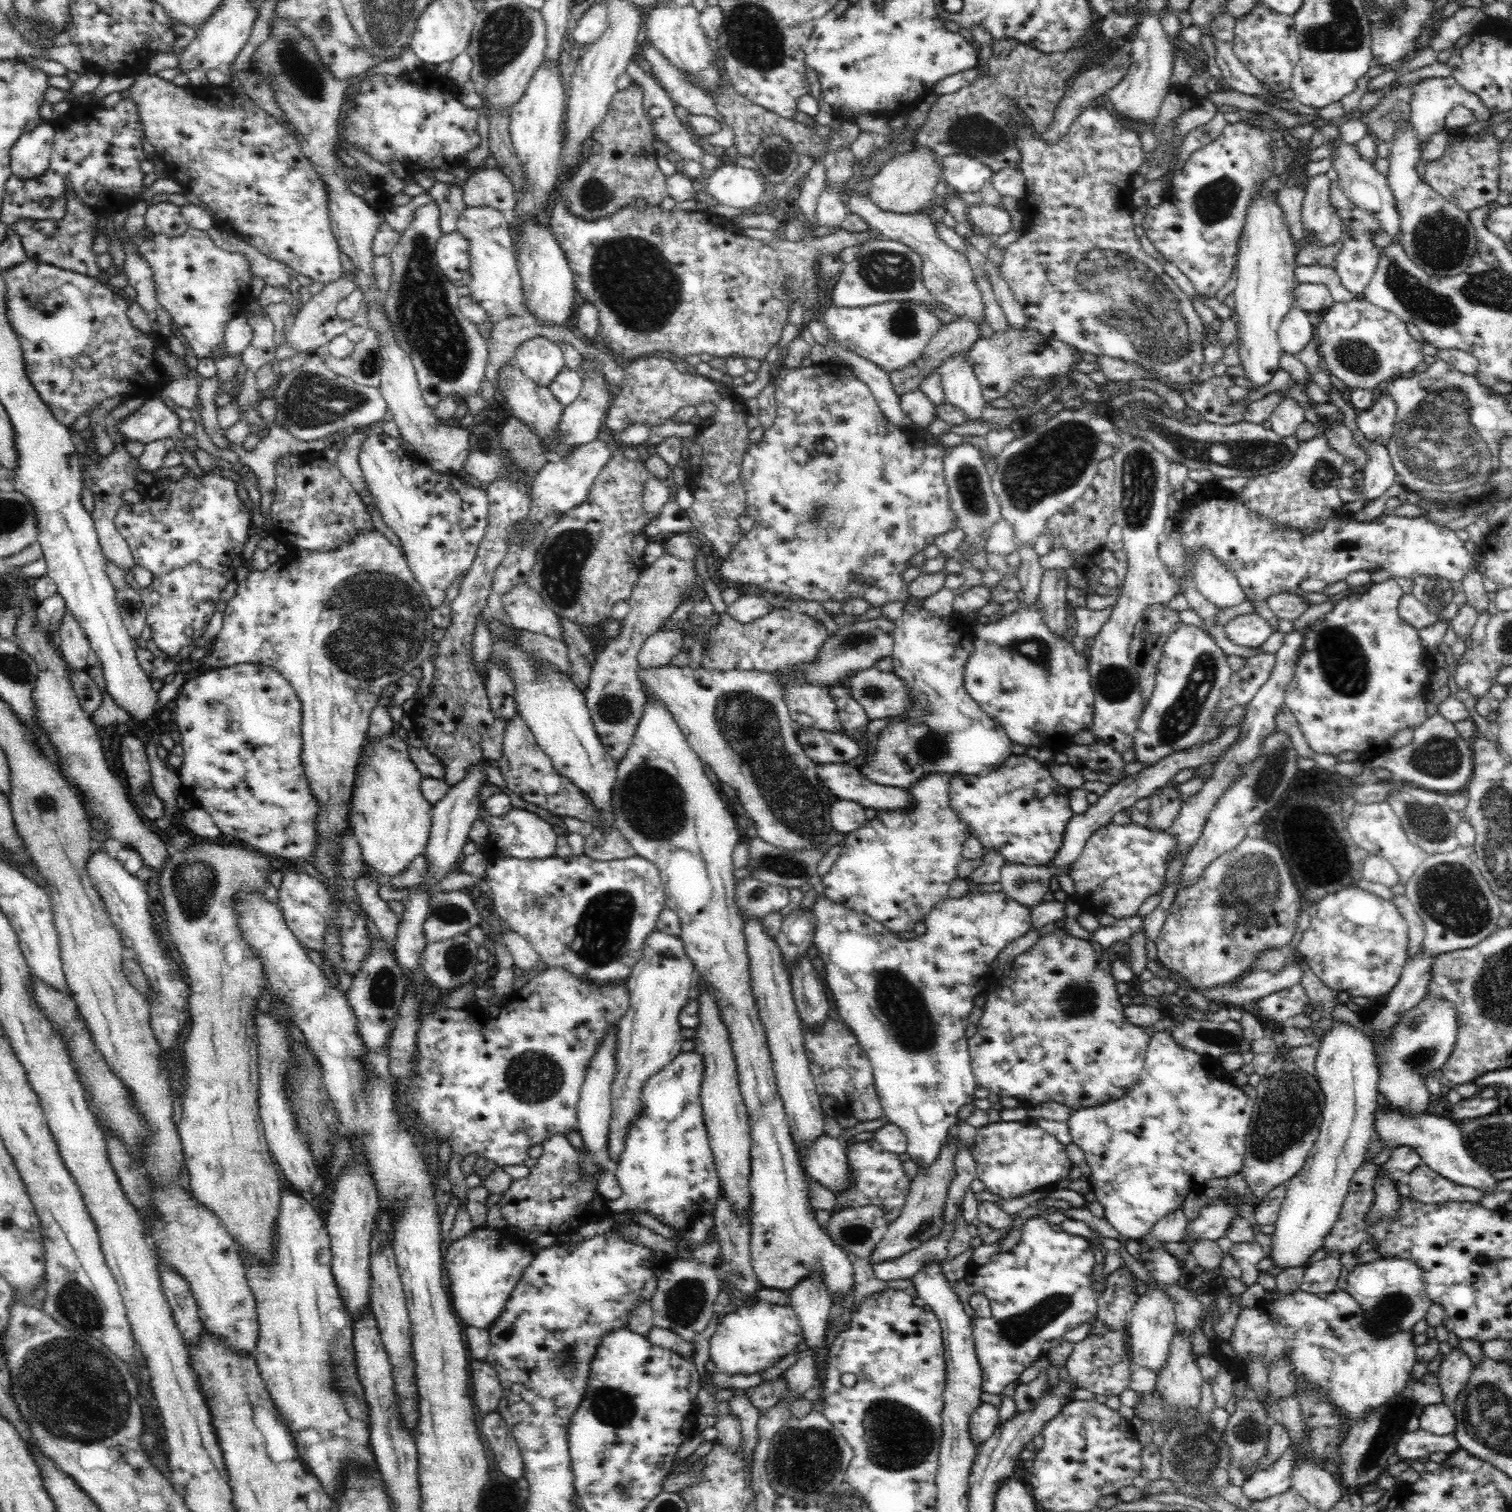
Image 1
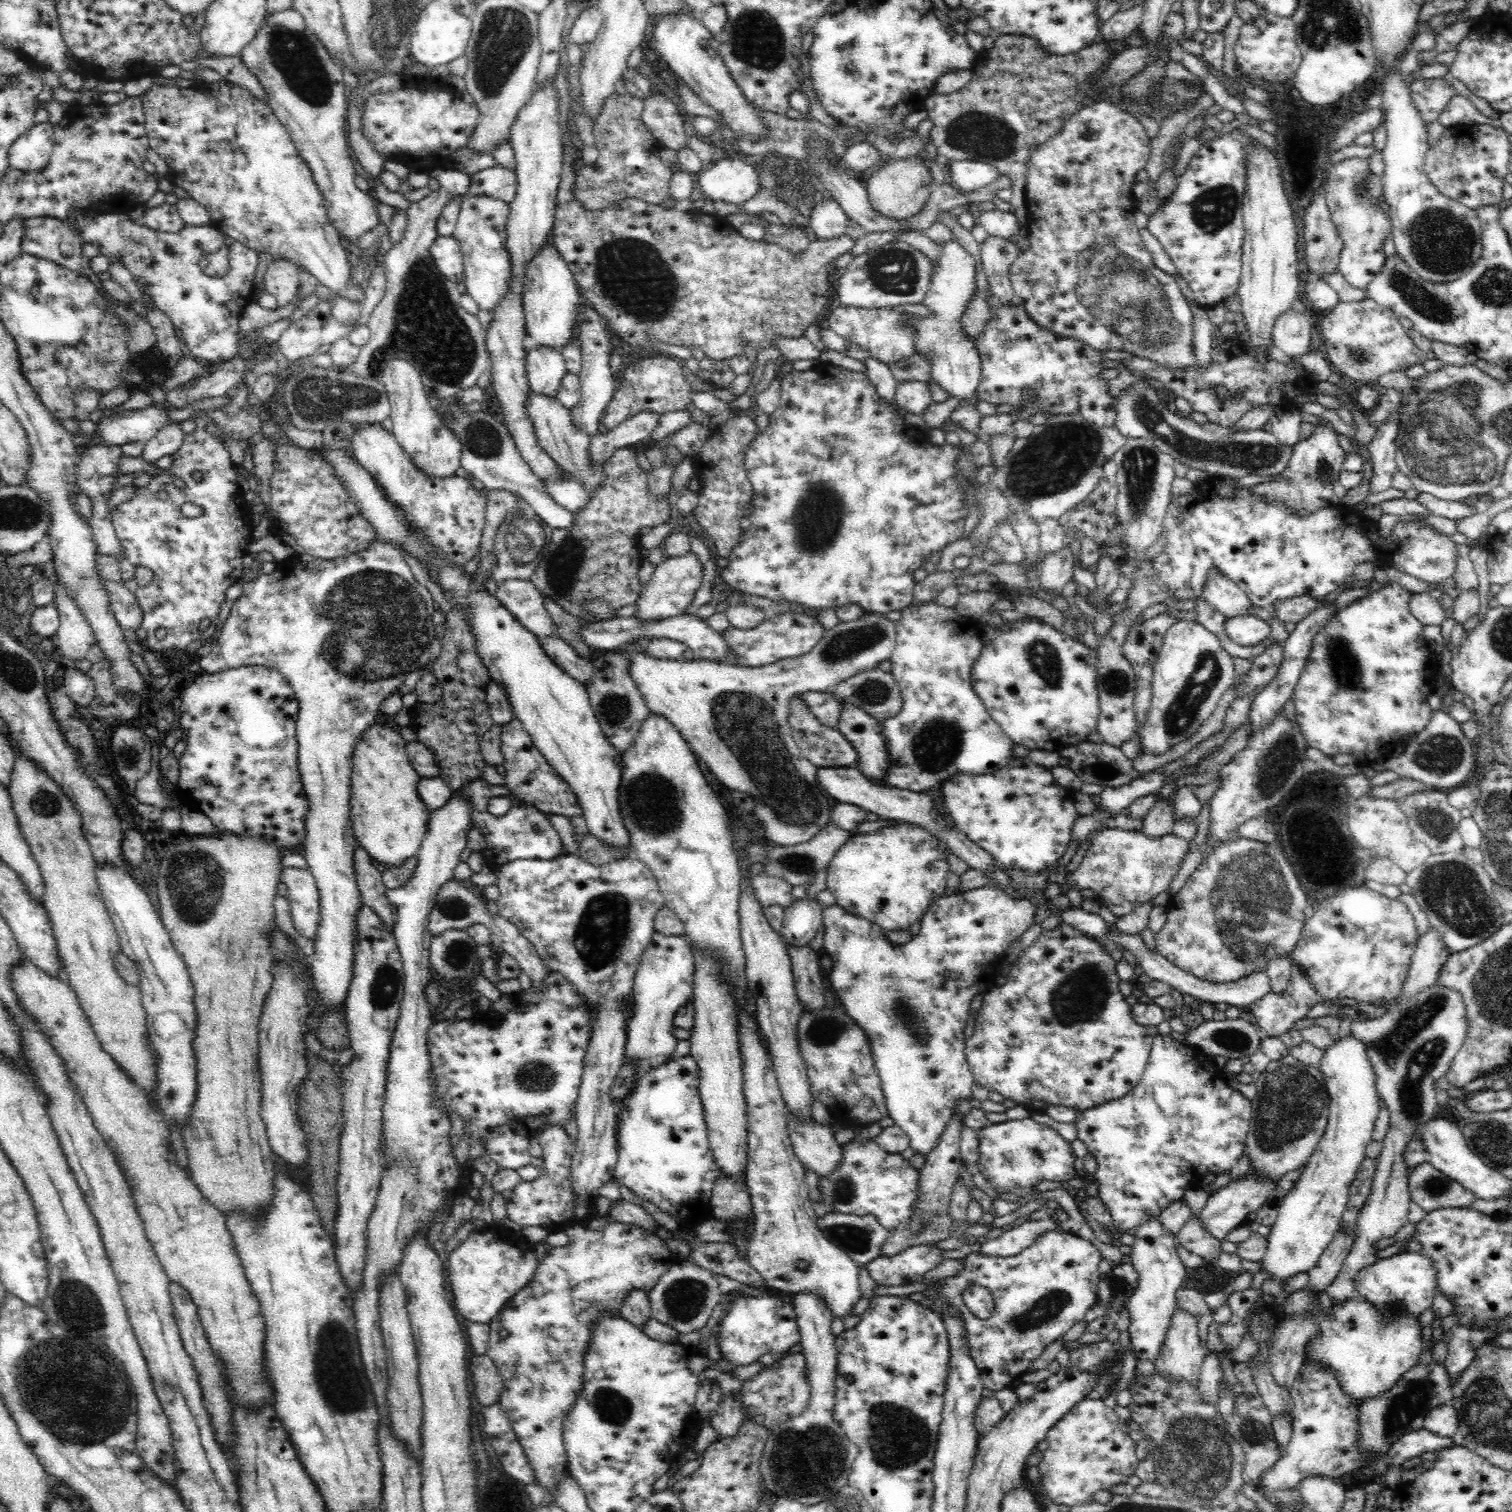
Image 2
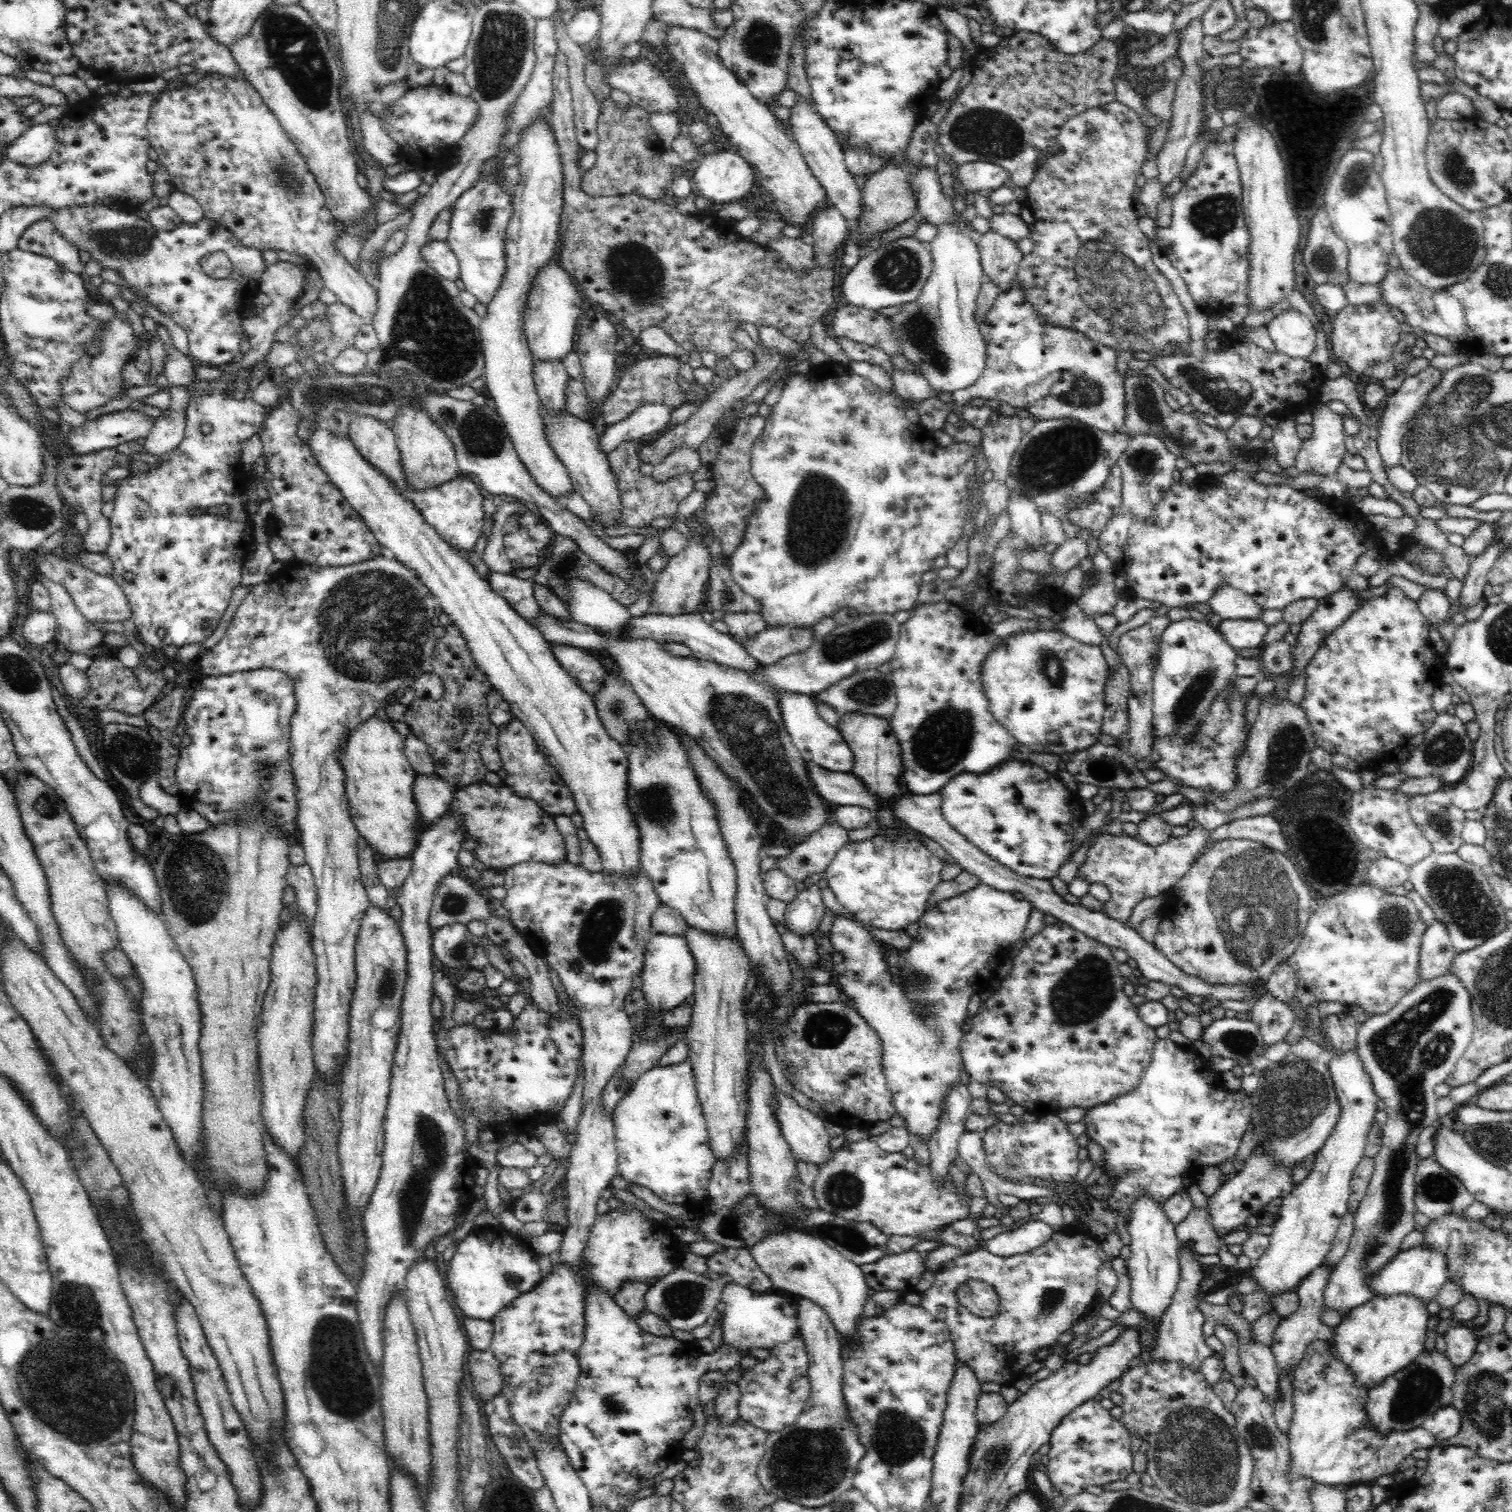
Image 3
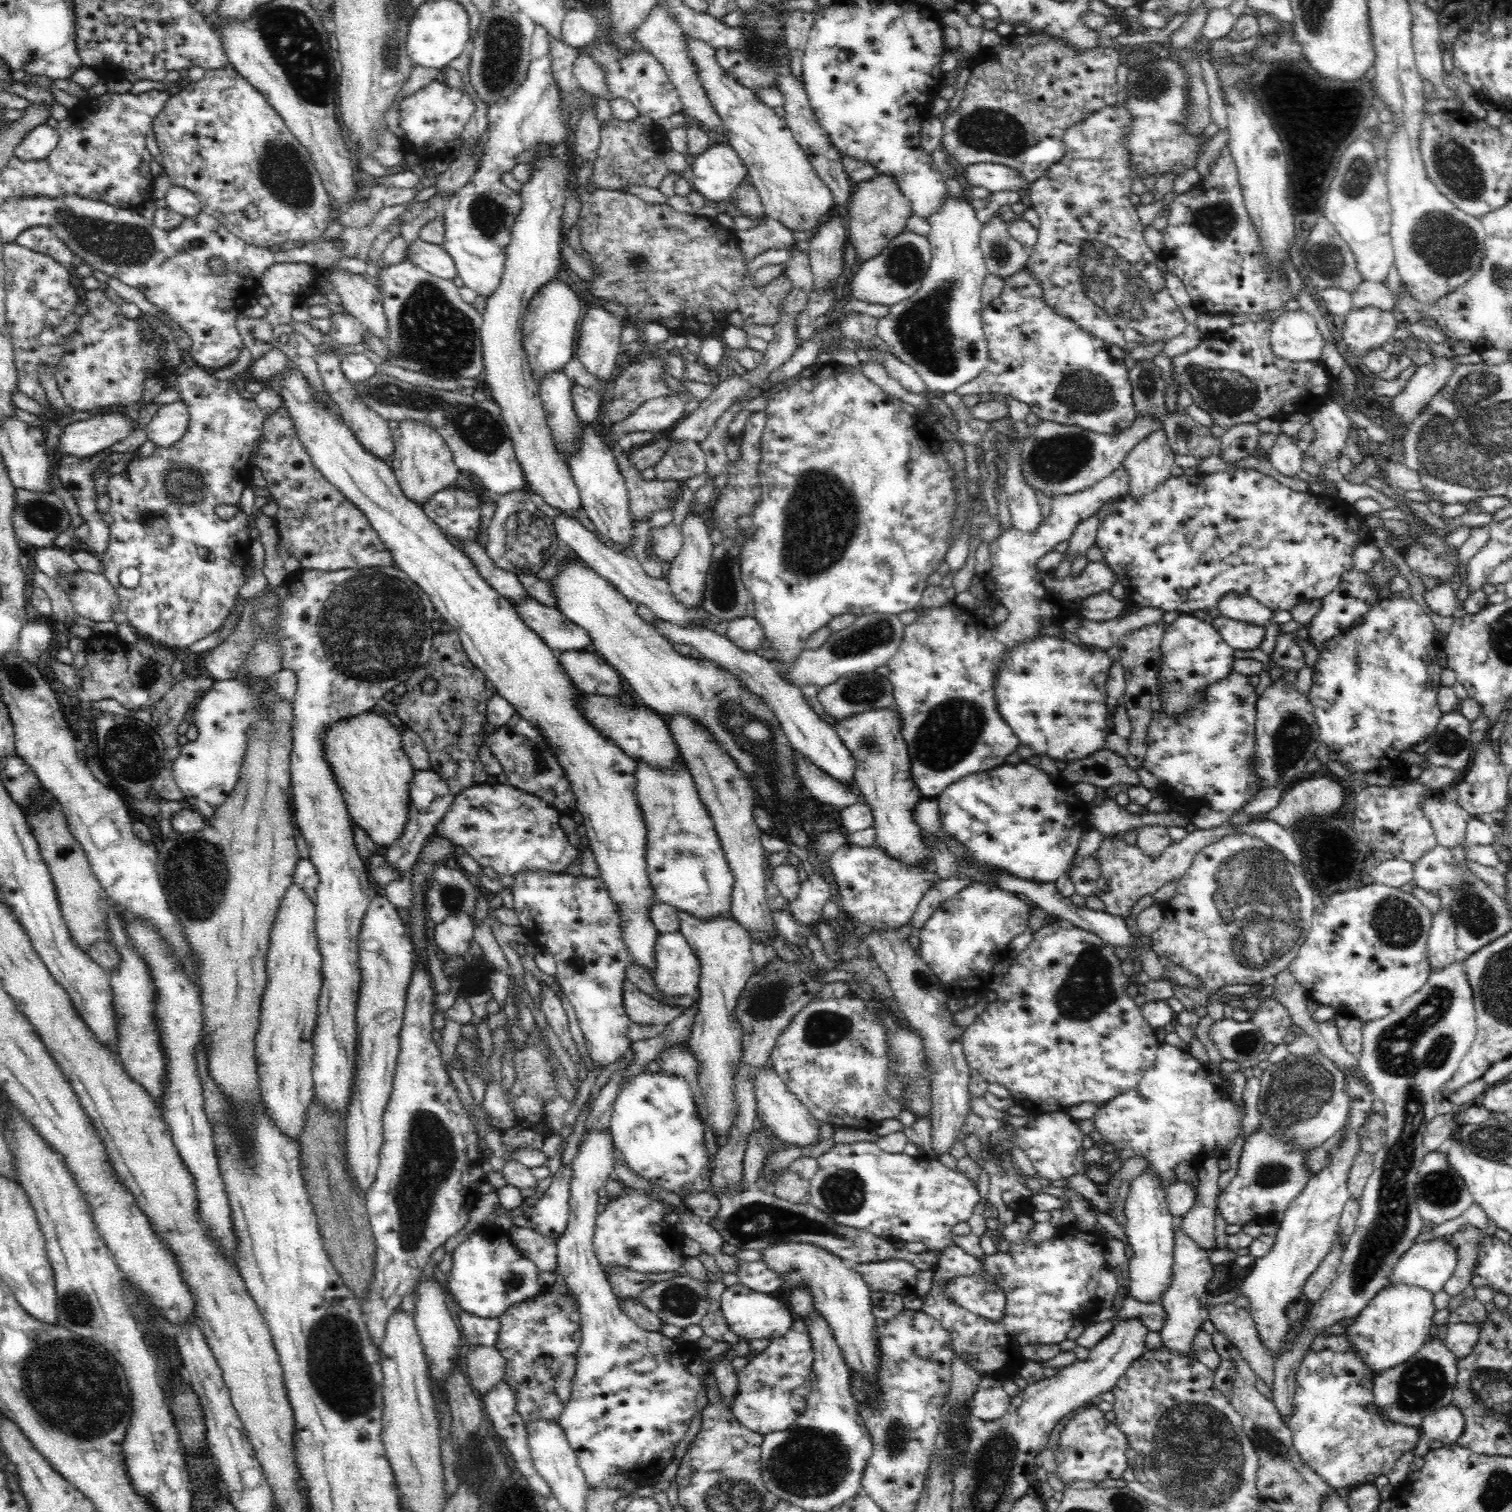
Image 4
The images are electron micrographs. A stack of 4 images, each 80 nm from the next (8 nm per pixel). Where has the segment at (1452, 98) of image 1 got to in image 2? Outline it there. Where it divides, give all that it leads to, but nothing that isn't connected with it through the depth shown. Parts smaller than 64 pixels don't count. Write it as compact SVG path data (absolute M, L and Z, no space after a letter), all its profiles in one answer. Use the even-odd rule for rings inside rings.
M1444 78L1440 79L1423 79L1420 82L1414 82L1410 85L1410 93L1412 98L1412 103L1419 113L1420 119L1423 124L1426 125L1426 130L1429 125L1439 122L1442 112L1444 112L1448 102L1456 96L1460 96L1454 90L1453 86L1450 85Z

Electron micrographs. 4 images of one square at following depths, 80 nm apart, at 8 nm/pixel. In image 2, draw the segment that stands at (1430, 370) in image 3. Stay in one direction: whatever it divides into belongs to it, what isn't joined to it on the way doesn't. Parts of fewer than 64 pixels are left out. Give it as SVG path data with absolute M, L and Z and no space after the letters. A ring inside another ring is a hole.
M1399 406L1395 413L1384 424L1381 424L1372 440L1366 444L1366 451L1370 455L1372 475L1369 480L1368 492L1378 494L1392 488L1392 479L1397 471L1394 452L1396 452L1396 434L1400 424Z

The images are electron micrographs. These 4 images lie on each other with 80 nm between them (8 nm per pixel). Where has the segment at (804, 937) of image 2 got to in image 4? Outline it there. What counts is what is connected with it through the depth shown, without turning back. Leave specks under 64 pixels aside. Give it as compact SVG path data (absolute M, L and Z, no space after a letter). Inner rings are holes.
M819 870L801 884L796 900L789 901L788 915L798 923L814 928L822 920L822 909L830 899L830 886Z

